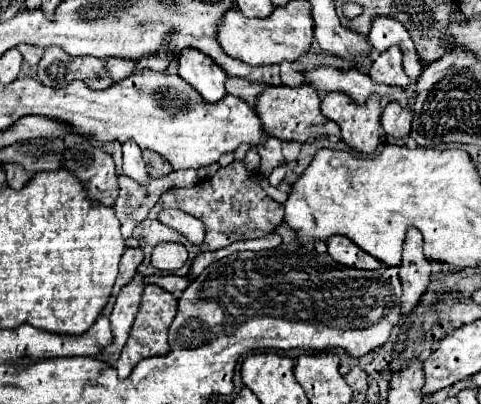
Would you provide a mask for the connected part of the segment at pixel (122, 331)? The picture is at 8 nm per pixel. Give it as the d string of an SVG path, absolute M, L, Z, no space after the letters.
M136 275L132 279L130 285L126 285L120 295L116 297L116 305L114 305L114 311L110 315L110 327L112 327L112 343L106 345L102 351L100 351L100 357L108 363L108 361L116 361L126 339L128 339L128 333L130 333L130 327L134 323L134 317L138 313L138 305L140 305L140 299L142 299L142 291L144 291L144 277L142 275Z

